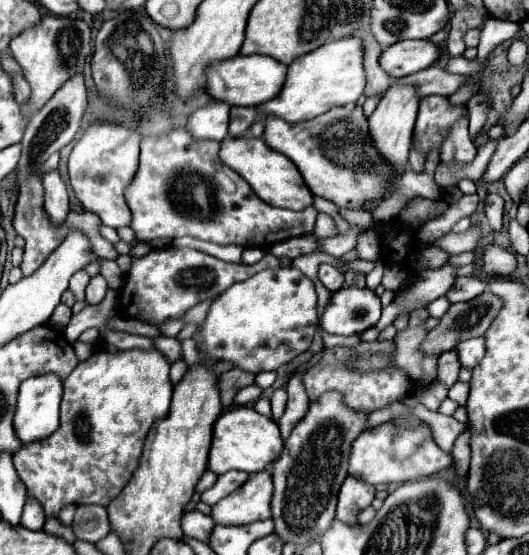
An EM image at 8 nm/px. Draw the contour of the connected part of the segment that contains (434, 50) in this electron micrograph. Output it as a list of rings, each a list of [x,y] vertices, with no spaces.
[[[399,41],[387,47],[381,57],[379,65],[391,77],[405,77],[417,73],[421,69],[431,67],[443,55],[441,45],[427,41]]]

